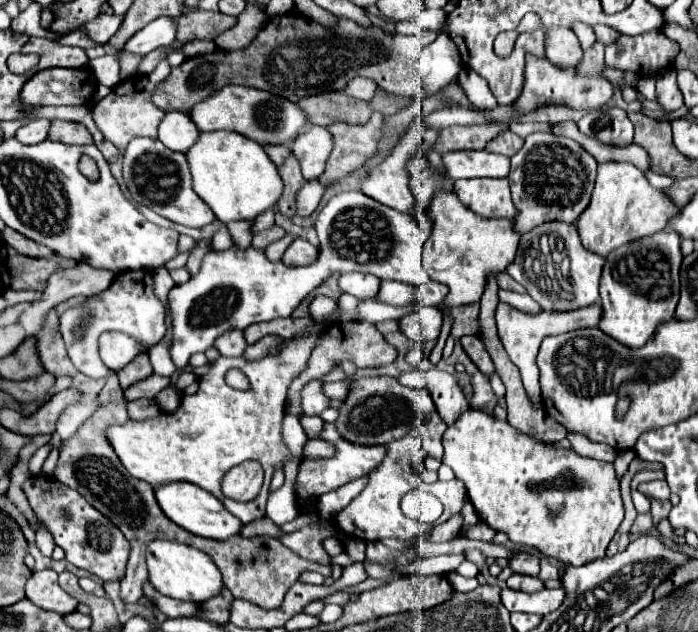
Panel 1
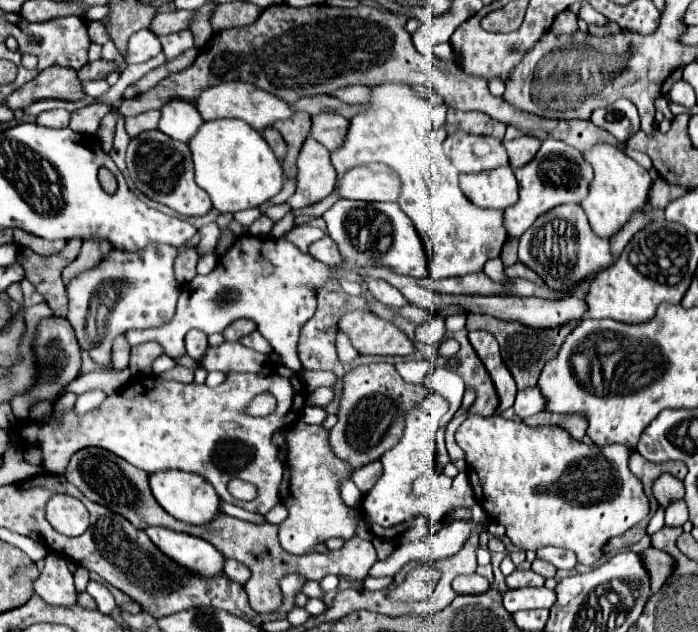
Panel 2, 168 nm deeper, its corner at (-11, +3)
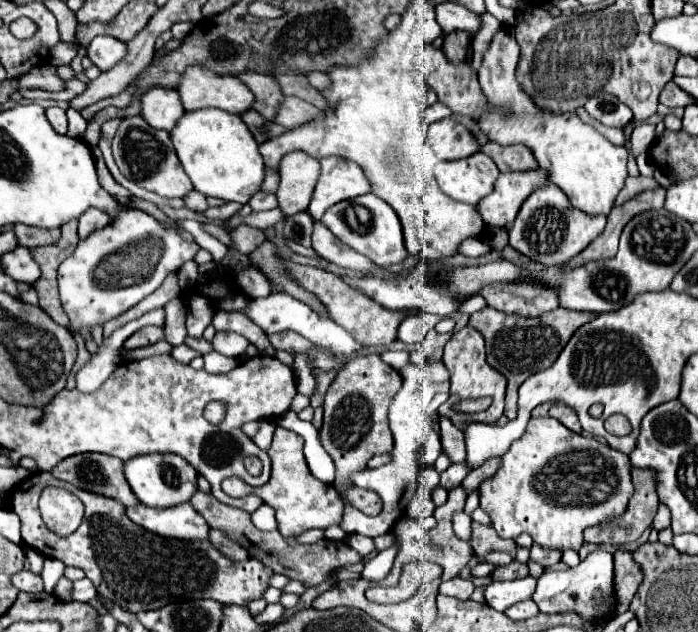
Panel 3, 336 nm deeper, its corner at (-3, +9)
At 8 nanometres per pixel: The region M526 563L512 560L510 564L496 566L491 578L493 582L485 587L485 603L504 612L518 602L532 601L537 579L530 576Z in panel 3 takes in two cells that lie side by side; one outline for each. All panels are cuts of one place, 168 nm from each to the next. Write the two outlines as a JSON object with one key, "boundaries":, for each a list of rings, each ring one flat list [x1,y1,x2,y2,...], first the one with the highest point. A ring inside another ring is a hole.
{"boundaries":[[[512,560,510,564,504,566,496,566,491,578,493,581,511,581,517,579,523,579,529,576,529,568,526,563,521,563,517,560]],[[526,576,511,581,493,581,485,587,485,603,491,608,504,612,518,602,532,601,537,579]]]}

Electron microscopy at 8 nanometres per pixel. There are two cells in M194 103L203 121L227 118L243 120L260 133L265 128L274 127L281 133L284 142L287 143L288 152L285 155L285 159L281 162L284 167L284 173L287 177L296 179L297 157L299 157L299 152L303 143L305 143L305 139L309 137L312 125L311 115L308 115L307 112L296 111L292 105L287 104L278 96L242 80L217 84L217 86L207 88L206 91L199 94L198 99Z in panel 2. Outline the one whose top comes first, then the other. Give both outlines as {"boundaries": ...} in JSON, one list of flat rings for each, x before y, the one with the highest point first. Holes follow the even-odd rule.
{"boundaries":[[[242,80,217,84,217,86,207,88,206,91,199,94,194,103,203,121,227,118,243,120,260,133,265,128,274,127,274,124,278,121,291,119,295,111,292,105,287,104,278,96]],[[296,110,291,119,281,120,274,124,274,128,281,133,284,142,287,143,288,152,281,163,283,164,285,175,291,179,295,180,297,177,297,157,299,157,299,152,303,143,305,143,305,139,309,137,311,125,311,115,308,115,307,112]]]}

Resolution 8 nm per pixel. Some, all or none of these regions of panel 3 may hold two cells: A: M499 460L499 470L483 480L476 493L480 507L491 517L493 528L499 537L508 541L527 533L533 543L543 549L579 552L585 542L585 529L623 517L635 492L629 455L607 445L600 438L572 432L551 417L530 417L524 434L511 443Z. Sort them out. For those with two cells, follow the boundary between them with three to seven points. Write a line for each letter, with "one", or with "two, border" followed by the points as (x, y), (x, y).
A: one

